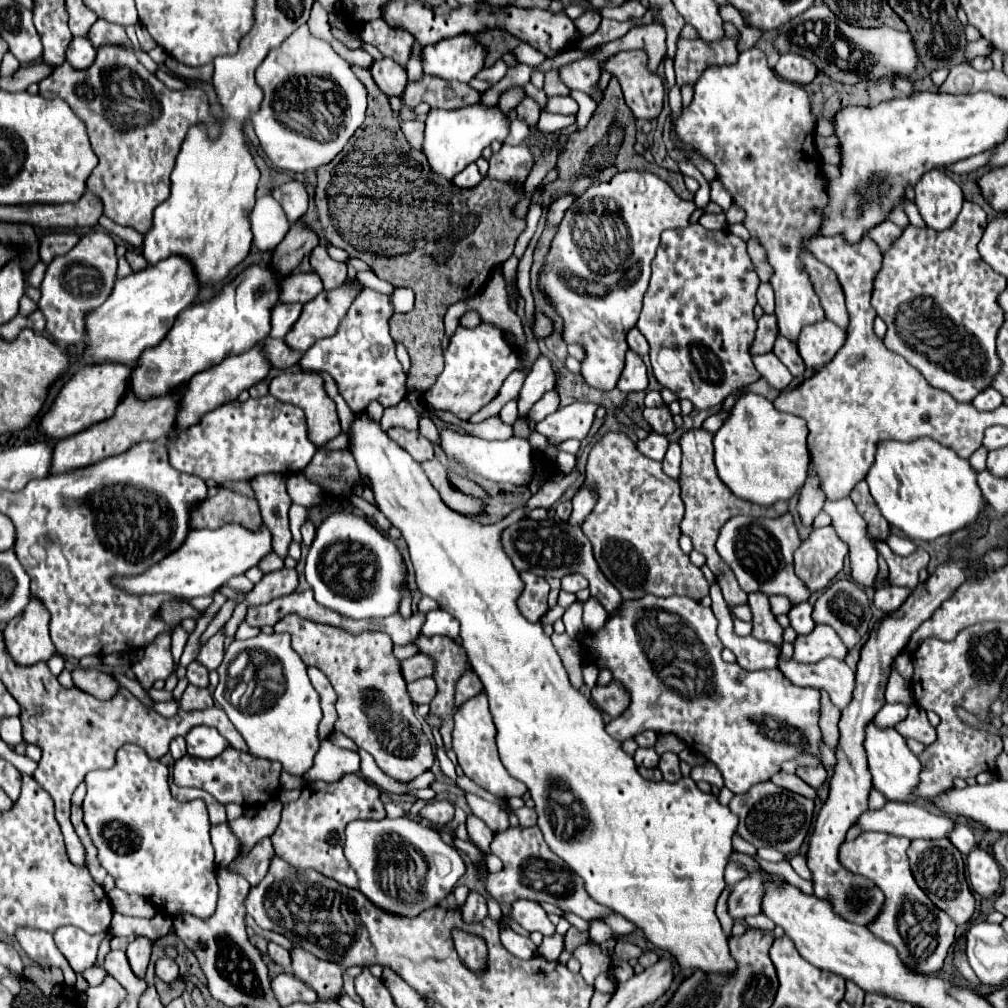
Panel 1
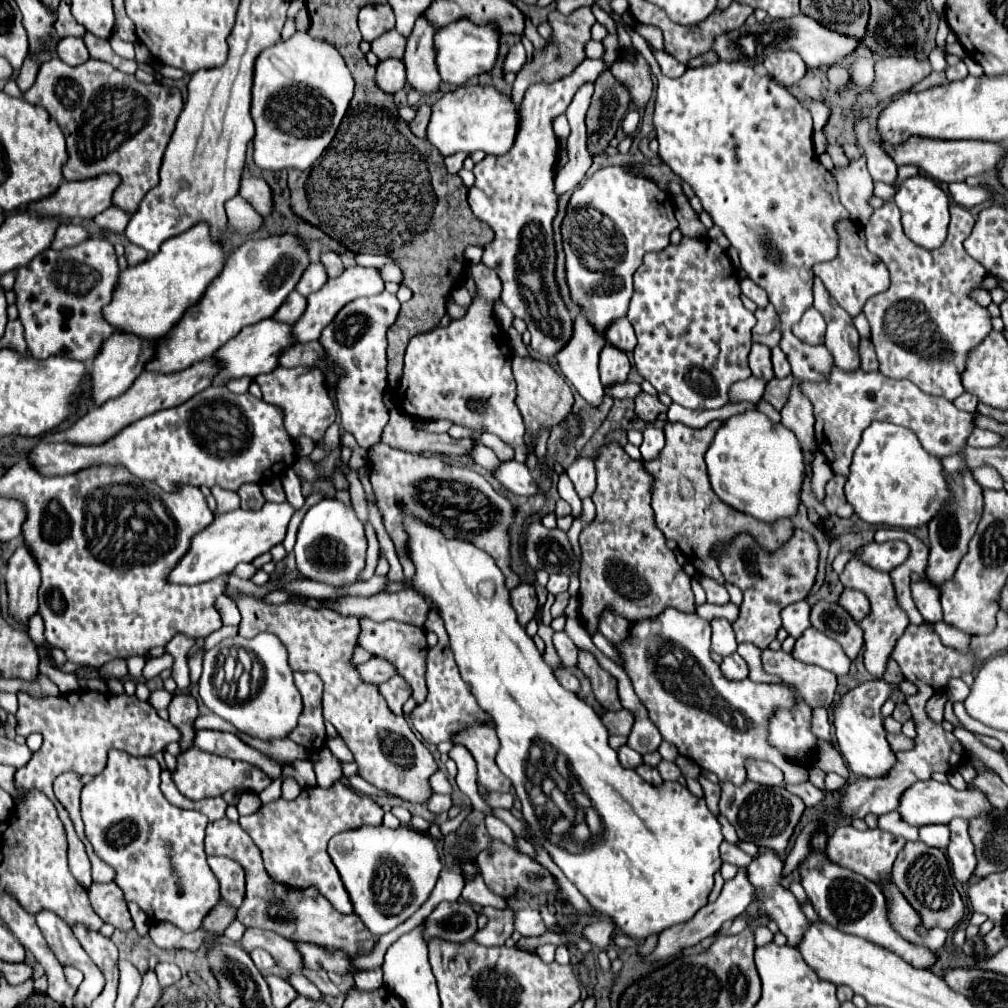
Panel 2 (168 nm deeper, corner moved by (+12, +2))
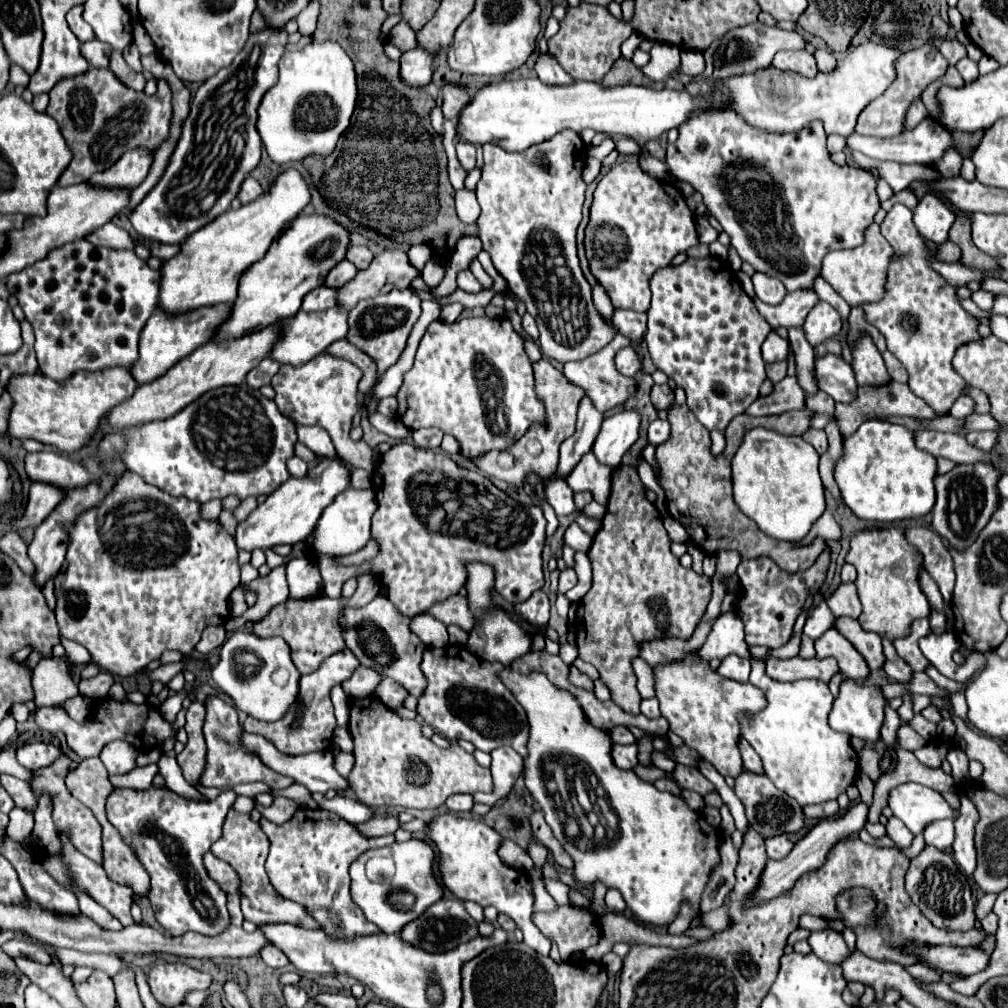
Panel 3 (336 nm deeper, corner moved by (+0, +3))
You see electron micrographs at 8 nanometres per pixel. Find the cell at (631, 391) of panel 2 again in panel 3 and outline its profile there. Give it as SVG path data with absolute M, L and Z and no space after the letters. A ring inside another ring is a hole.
M615 336L615 340L611 344L607 344L601 352L585 358L585 360L579 360L579 362L567 362L563 364L563 374L567 376L569 382L585 388L585 392L591 396L593 404L597 406L599 412L609 412L613 410L615 406L619 404L625 404L631 396L635 396L637 392L637 378L629 378L629 376L623 376L615 370L613 366L613 356L619 348L625 348L629 346L629 340L625 336Z

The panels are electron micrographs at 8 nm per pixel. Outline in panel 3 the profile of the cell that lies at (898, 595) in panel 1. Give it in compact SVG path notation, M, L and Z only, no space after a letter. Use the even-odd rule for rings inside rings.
M841 584L827 600L827 606L831 612L839 616L849 616L849 618L859 618L861 616L861 602L855 584Z

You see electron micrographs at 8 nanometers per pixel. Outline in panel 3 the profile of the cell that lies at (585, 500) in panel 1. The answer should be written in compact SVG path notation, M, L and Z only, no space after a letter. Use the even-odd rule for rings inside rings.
M635 410L619 412L603 420L601 432L593 444L593 454L601 464L617 468L621 464L621 456L629 450L629 446L637 440L637 436L639 436L639 414Z

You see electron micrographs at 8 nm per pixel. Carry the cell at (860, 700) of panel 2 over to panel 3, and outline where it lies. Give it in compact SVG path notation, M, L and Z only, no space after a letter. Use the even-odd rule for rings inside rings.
M845 680L839 688L839 698L833 702L833 710L829 714L829 724L837 732L847 732L849 736L859 736L869 746L875 746L881 740L881 726L885 722L885 696L879 686L873 684L855 684L853 680Z

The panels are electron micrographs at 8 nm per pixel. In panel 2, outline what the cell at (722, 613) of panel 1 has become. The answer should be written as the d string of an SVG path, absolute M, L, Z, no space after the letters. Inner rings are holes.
M737 653L723 657L723 661L721 661L719 667L721 667L721 673L727 675L729 679L739 681L739 679L745 679L747 677L747 663Z

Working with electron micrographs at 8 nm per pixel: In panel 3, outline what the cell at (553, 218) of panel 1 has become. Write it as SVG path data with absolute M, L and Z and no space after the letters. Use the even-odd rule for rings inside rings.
M632 34L629 39L627 39L622 45L621 45L621 54L623 57L627 59L631 59L635 49L639 46L639 44L642 42L643 37L639 34Z

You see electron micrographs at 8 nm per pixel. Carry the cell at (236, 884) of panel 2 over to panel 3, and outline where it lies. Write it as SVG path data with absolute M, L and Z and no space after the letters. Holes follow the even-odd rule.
M207 852L203 856L205 868L207 872L211 872L213 880L219 882L219 886L225 890L227 894L227 908L229 908L229 916L233 924L243 924L243 914L241 914L241 882L239 882L239 874L231 868L231 864L219 860L217 856L213 856L213 852Z

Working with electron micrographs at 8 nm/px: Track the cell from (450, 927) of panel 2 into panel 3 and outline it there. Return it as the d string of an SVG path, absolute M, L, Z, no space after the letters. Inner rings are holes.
M443 898L437 904L433 904L431 908L427 908L427 912L423 912L423 916L419 916L419 920L413 920L411 924L407 924L407 928L403 928L403 932L401 932L401 936L409 944L413 944L425 952L447 952L447 950L457 948L463 942L477 938L479 936L477 926L479 926L479 922L467 914L463 902L459 902L457 898Z

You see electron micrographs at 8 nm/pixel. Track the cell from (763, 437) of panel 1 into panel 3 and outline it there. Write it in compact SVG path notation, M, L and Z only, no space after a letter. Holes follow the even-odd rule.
M751 428L745 432L731 460L735 504L771 538L799 542L825 510L825 494L817 466L817 450L801 436L783 436L775 430Z

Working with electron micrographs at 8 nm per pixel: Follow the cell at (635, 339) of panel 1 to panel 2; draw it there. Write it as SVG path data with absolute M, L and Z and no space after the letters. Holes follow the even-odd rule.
M627 317L615 319L615 321L607 327L605 337L607 337L607 341L609 341L611 345L615 345L617 349L627 351L627 353L631 353L631 351L635 349L635 345L637 345L635 331L633 331L633 327L631 327L631 323L629 323Z

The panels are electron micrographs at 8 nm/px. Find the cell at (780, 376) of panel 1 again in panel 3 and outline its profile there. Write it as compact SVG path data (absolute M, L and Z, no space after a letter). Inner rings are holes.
M773 332L773 334L769 334L767 340L763 342L761 352L763 352L763 360L765 360L767 364L771 364L771 362L781 362L781 360L787 358L789 346L787 346L787 342L785 342L779 334Z

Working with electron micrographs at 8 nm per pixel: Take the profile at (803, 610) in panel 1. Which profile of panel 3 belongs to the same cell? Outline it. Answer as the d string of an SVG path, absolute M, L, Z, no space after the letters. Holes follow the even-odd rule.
M821 600L809 614L807 614L807 622L805 622L805 634L813 640L817 640L823 632L827 632L833 626L833 612L827 608L827 602Z

